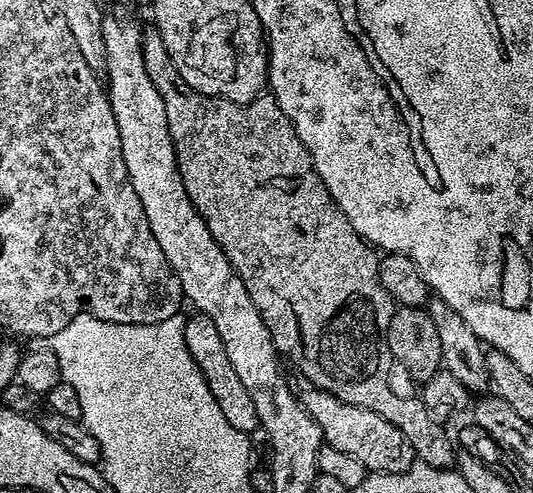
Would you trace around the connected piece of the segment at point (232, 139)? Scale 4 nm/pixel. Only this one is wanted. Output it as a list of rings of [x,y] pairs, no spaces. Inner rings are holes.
[[[156,27],[144,30],[141,46],[143,47],[143,63],[147,63],[147,75],[151,75],[151,83],[155,83],[155,91],[159,91],[163,99],[163,107],[167,107],[167,127],[171,131],[173,150],[177,156],[177,166],[179,175],[183,179],[183,187],[187,187],[187,195],[199,211],[201,218],[207,223],[215,243],[219,243],[223,255],[227,255],[231,267],[239,275],[239,279],[243,279],[243,287],[247,287],[247,295],[251,295],[251,303],[255,303],[259,315],[263,315],[263,323],[267,323],[267,331],[271,331],[271,339],[275,343],[278,354],[287,361],[289,357],[290,363],[297,365],[298,371],[309,380],[306,382],[312,388],[327,391],[343,403],[351,403],[355,407],[367,407],[367,411],[375,411],[375,415],[383,415],[387,423],[395,423],[395,427],[399,427],[399,431],[405,436],[405,441],[411,443],[411,447],[417,452],[418,461],[435,468],[450,468],[455,461],[455,445],[452,440],[449,442],[449,437],[445,434],[446,426],[435,420],[431,411],[427,411],[420,396],[399,399],[395,391],[391,391],[389,372],[394,359],[387,343],[387,331],[395,312],[395,302],[380,282],[378,250],[358,235],[355,227],[351,227],[347,215],[343,215],[343,211],[339,211],[339,207],[331,199],[323,179],[313,168],[313,157],[307,151],[307,147],[303,147],[291,119],[283,115],[279,103],[271,95],[262,95],[256,97],[251,103],[240,105],[222,97],[208,97],[179,83],[177,69],[171,63],[171,55],[167,55],[167,47],[163,47],[163,39]]]

